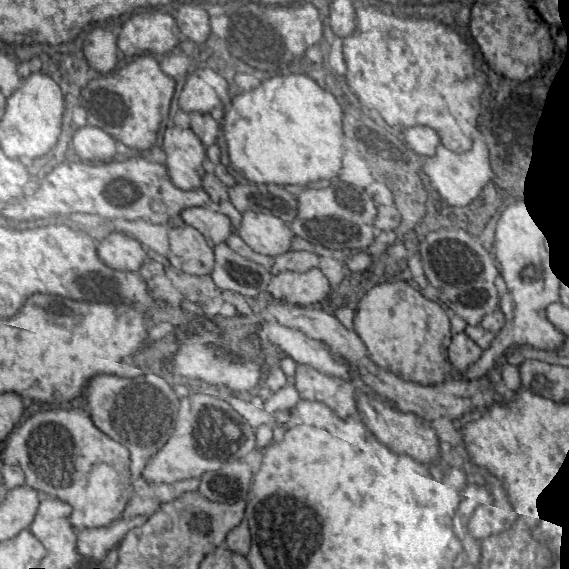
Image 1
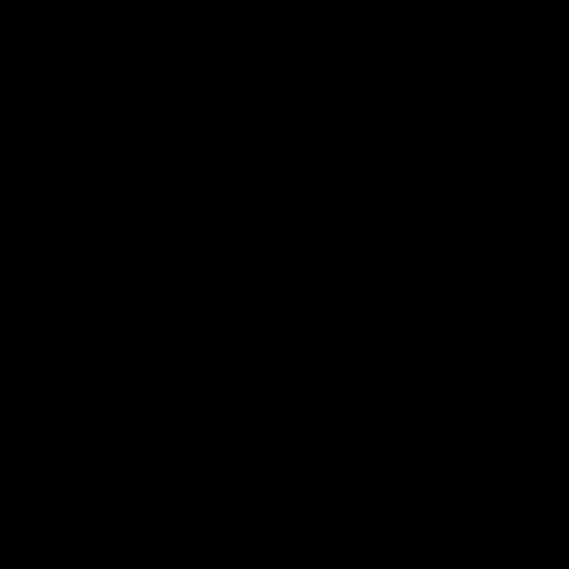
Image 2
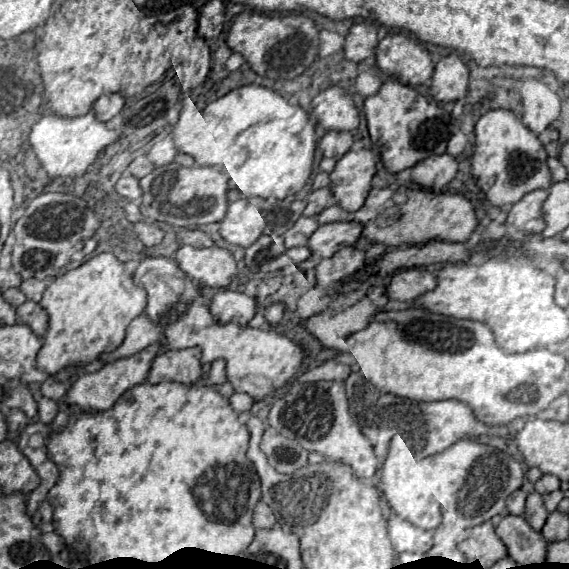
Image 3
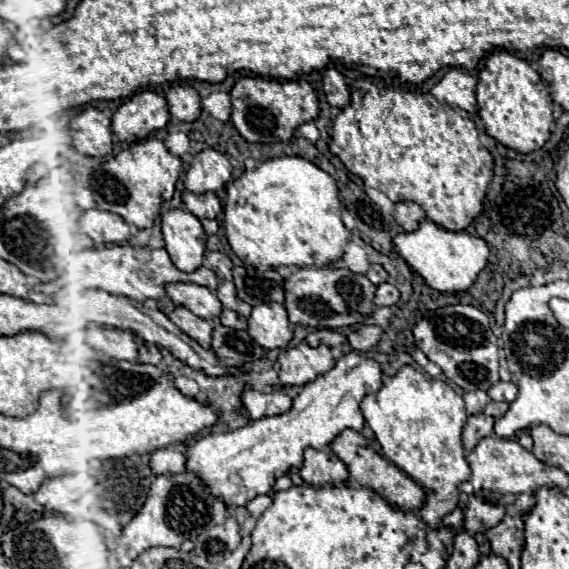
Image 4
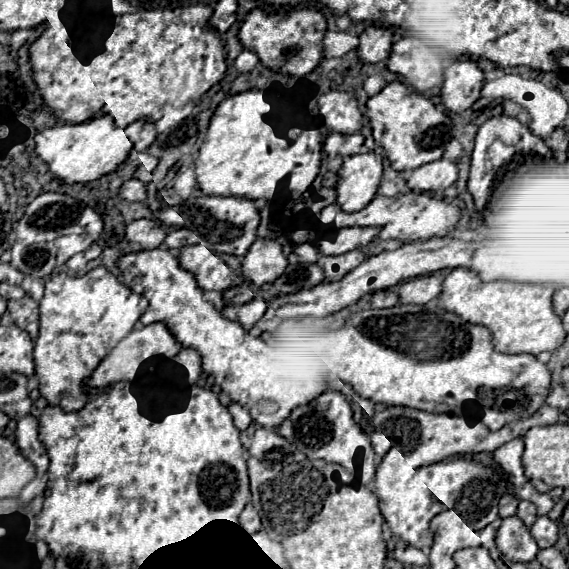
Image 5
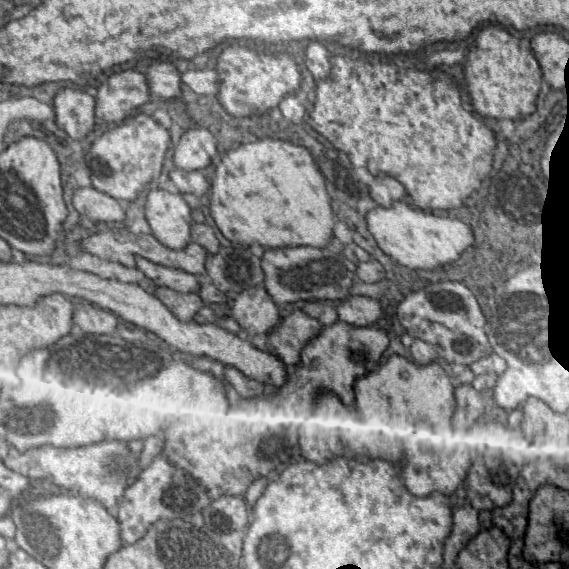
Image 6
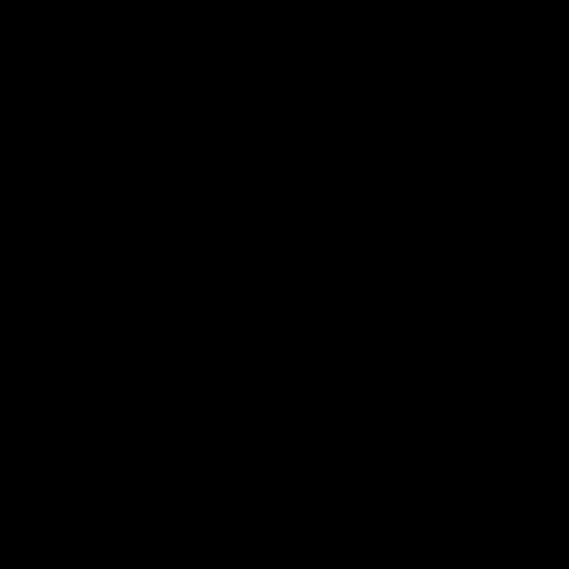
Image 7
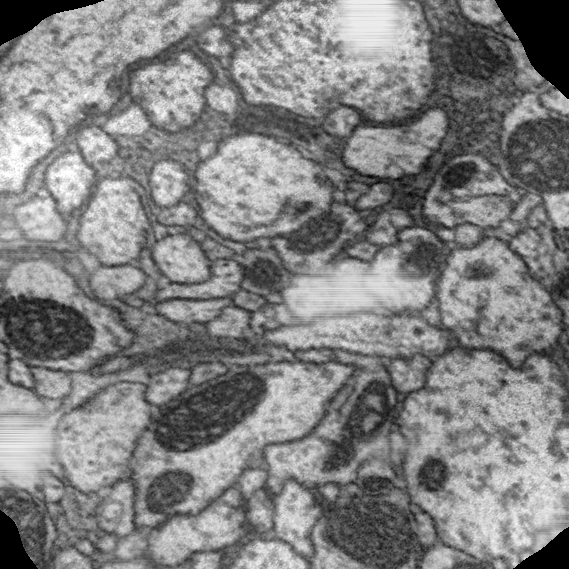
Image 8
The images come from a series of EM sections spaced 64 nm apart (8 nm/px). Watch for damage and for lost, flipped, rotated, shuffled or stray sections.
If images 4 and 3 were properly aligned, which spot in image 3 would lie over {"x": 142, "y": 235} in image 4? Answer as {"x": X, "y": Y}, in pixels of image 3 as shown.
{"x": 397, "y": 177}

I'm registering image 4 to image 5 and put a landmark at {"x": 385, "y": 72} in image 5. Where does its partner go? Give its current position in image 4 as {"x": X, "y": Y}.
{"x": 166, "y": 128}

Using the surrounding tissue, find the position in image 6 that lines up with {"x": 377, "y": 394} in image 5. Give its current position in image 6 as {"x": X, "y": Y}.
{"x": 146, "y": 428}

